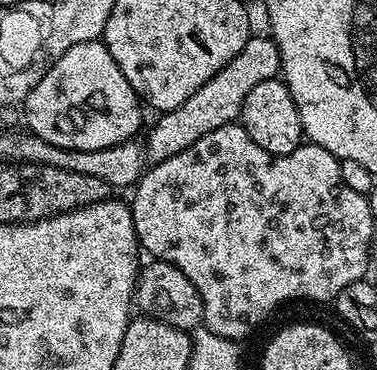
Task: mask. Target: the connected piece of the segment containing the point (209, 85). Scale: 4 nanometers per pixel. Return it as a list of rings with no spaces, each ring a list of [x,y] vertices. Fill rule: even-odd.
[[[249,36],[246,47],[214,75],[186,103],[174,107],[174,111],[161,113],[155,119],[152,130],[148,133],[146,140],[146,157],[149,162],[165,161],[171,159],[173,155],[178,155],[178,151],[186,151],[186,147],[198,143],[202,135],[210,135],[210,131],[218,131],[218,127],[226,127],[233,124],[239,118],[242,111],[242,103],[246,103],[246,95],[258,87],[258,83],[277,80],[281,76],[280,52],[271,36],[256,37]]]

